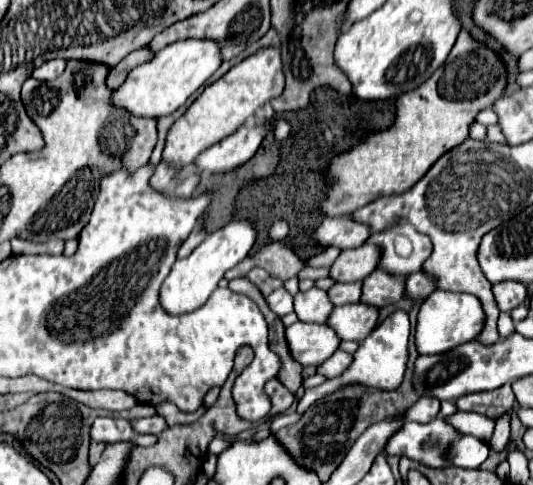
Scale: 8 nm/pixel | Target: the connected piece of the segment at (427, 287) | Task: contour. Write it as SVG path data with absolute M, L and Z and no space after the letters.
M418 271L418 273L414 273L414 275L410 275L410 277L406 279L406 297L410 297L412 301L426 299L432 291L434 291L432 281L430 281L428 275L422 273L422 271Z

